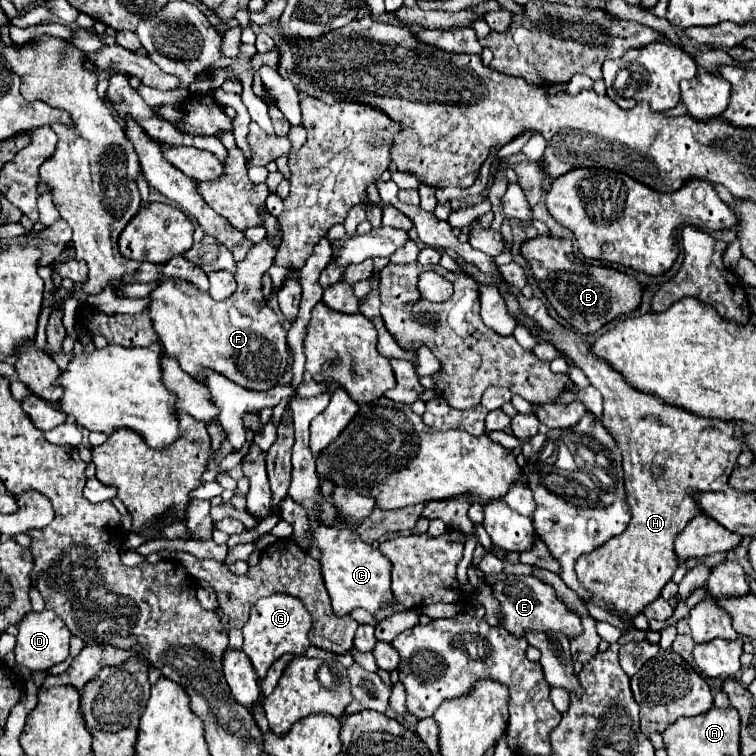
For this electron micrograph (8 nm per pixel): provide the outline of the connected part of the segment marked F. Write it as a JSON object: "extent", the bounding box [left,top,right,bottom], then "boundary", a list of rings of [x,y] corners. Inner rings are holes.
{"extent":[147,235,287,391],"boundary":[[[269,235],[255,243],[247,257],[236,264],[237,289],[225,301],[215,301],[207,291],[195,291],[195,287],[187,287],[187,283],[175,283],[173,279],[161,277],[159,287],[151,293],[147,311],[165,355],[175,357],[181,369],[191,377],[199,377],[199,371],[211,369],[251,391],[275,387],[287,367],[287,331],[267,303],[263,307],[253,305],[263,297],[261,275],[273,265],[275,253],[277,245],[269,241]]]}

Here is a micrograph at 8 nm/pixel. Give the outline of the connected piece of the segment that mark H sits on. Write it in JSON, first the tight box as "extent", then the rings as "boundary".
{"extent":[455,257,745,617],"boundary":[[[461,257],[455,263],[481,285],[499,287],[503,283],[505,291],[517,297],[521,313],[531,321],[533,335],[541,335],[545,341],[555,345],[585,373],[589,383],[601,391],[601,423],[611,431],[623,451],[625,491],[631,523],[621,535],[609,539],[595,551],[581,555],[577,559],[577,577],[579,583],[595,595],[591,599],[595,605],[603,609],[613,605],[617,613],[629,613],[631,617],[639,615],[651,601],[661,595],[661,589],[671,581],[677,569],[679,559],[675,559],[673,541],[695,517],[695,513],[701,513],[699,507],[695,507],[691,495],[695,491],[727,489],[727,479],[737,465],[737,457],[745,445],[745,439],[733,439],[731,421],[699,417],[687,413],[685,409],[667,405],[653,395],[633,389],[607,361],[591,353],[591,347],[583,341],[581,335],[559,325],[547,313],[541,299],[523,297],[519,289],[503,281],[501,273],[489,277]]]}

